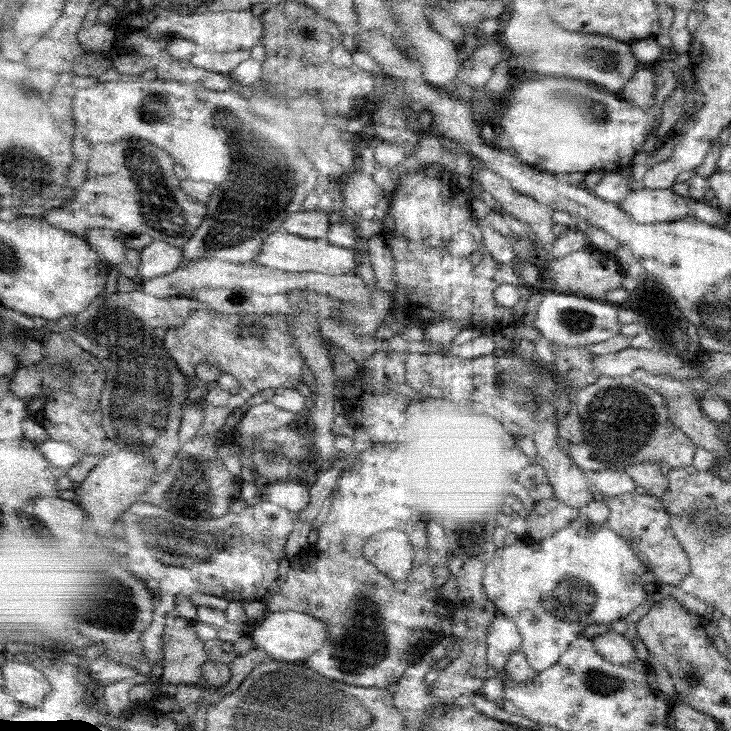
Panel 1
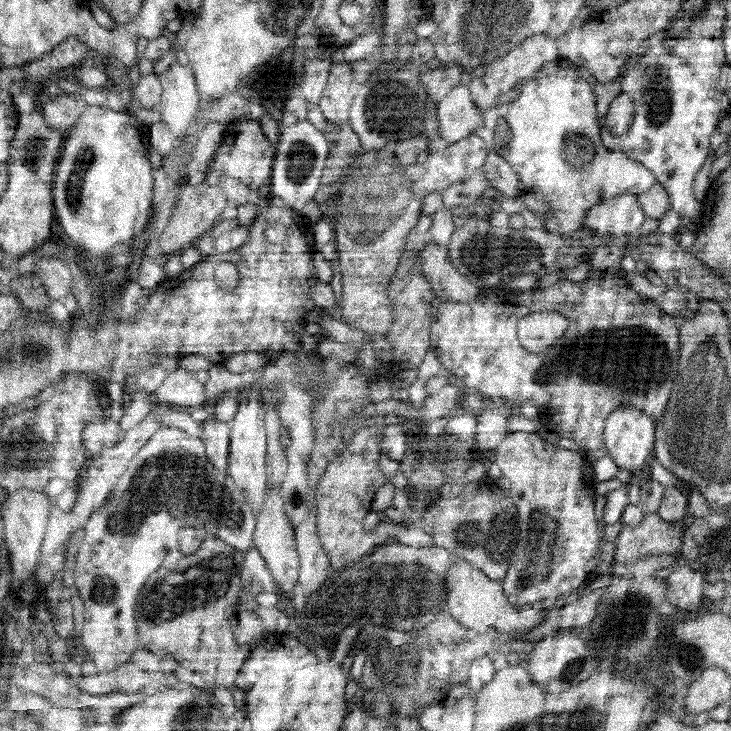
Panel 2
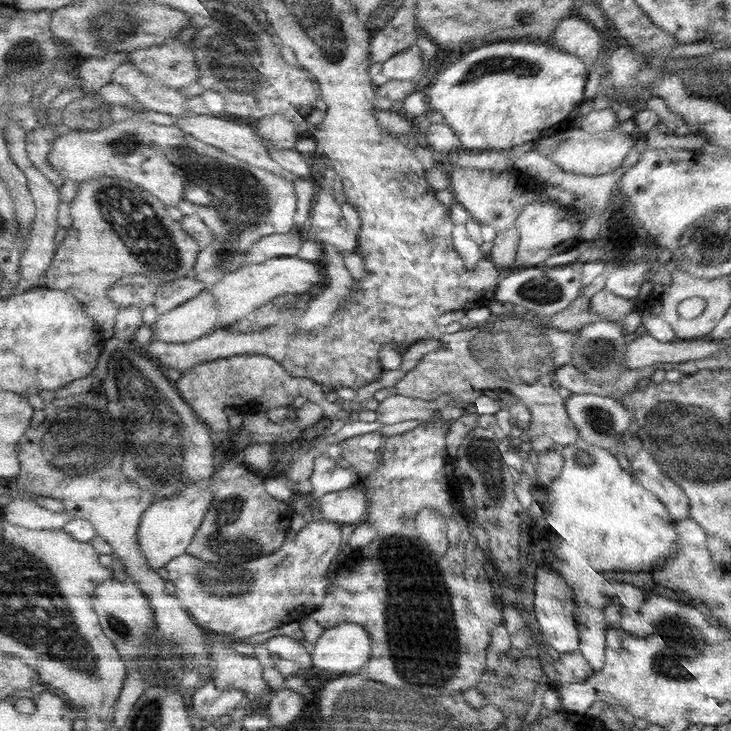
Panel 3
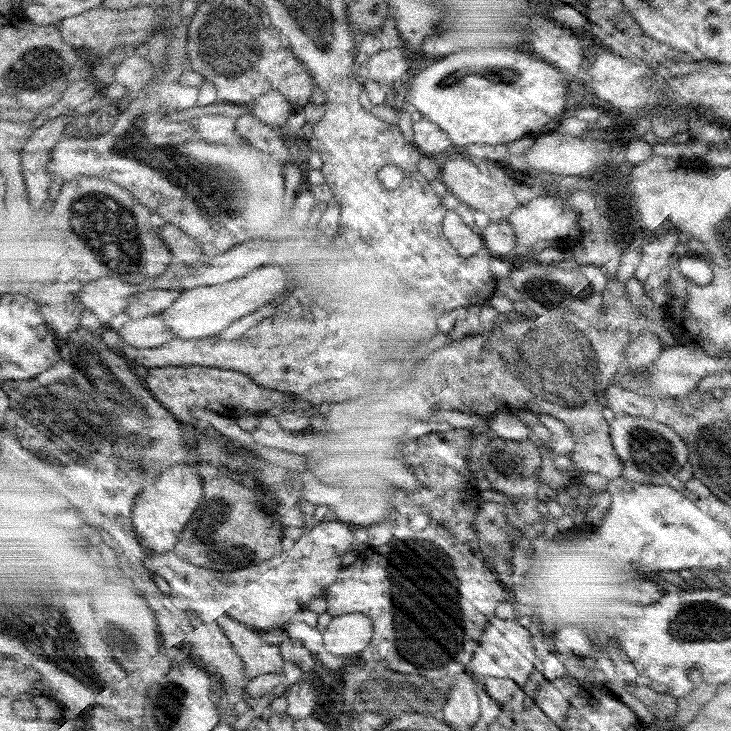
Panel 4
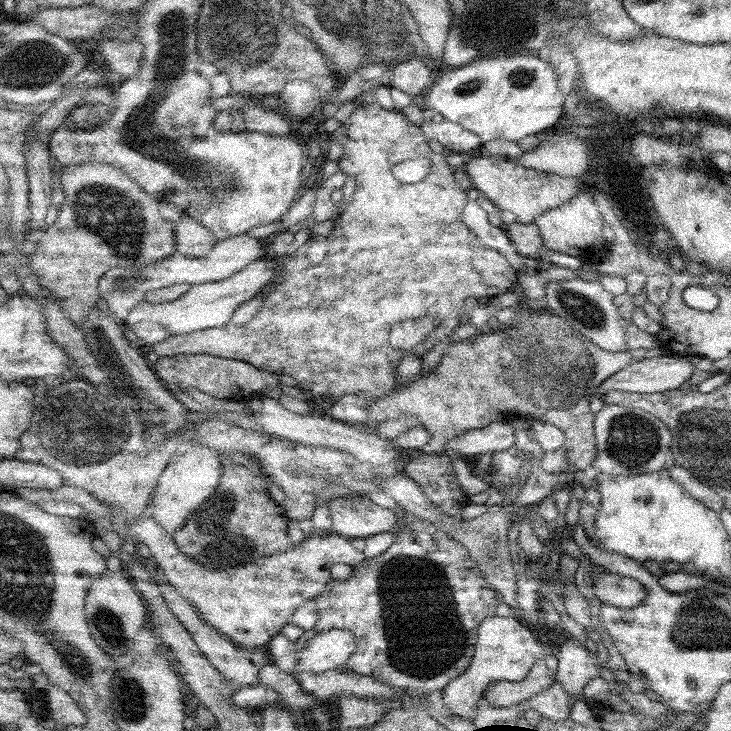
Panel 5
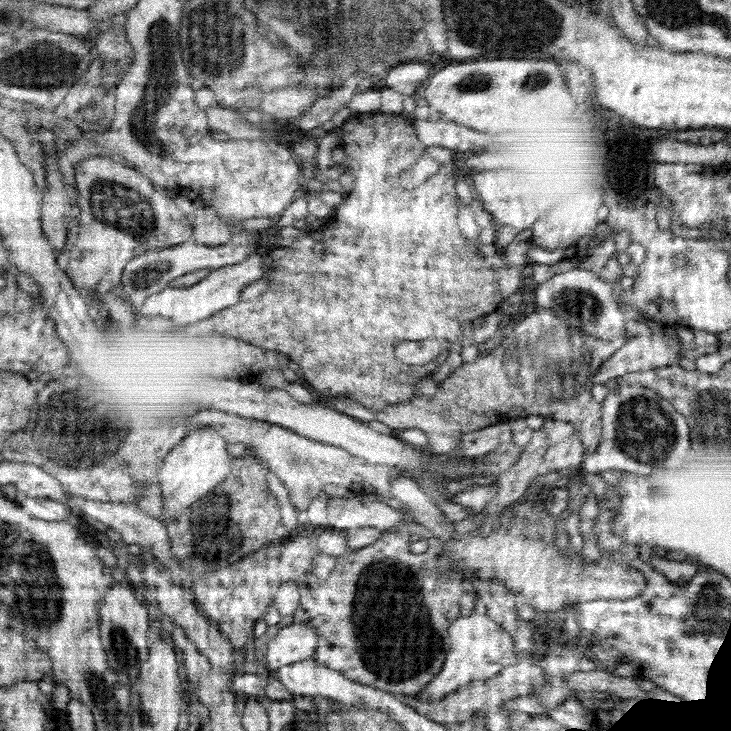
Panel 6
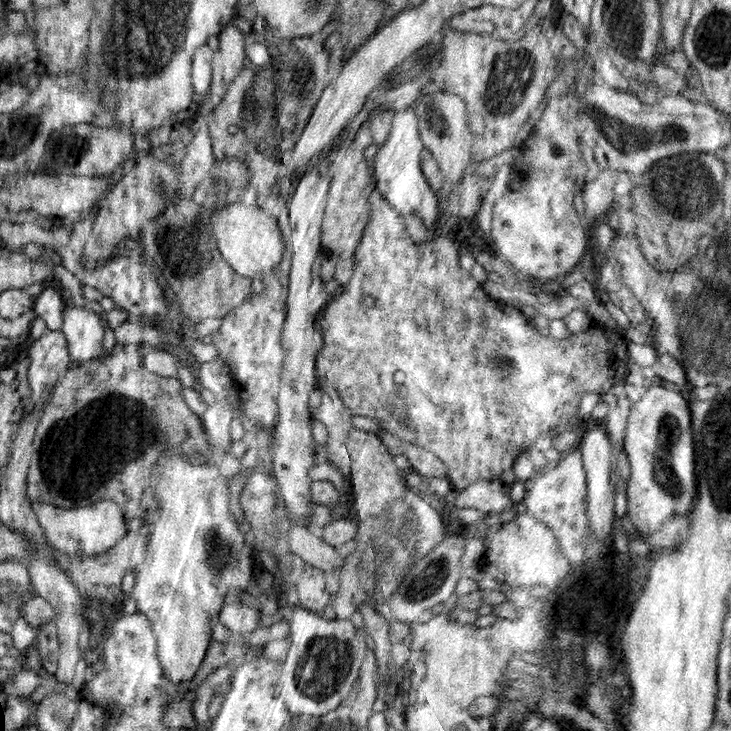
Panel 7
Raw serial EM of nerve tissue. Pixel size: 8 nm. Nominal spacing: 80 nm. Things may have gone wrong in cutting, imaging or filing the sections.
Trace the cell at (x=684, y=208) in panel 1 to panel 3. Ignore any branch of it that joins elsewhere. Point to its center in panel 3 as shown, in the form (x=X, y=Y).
(x=600, y=154)

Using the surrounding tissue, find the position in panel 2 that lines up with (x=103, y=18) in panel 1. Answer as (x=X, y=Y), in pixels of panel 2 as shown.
(x=22, y=650)

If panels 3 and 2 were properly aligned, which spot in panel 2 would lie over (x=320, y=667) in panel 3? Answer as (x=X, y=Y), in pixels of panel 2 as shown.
(x=643, y=469)

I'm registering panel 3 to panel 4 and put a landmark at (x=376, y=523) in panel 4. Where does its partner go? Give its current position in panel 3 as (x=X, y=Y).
(x=367, y=523)

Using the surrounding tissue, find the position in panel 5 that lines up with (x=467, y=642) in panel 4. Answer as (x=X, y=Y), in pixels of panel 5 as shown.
(x=465, y=645)

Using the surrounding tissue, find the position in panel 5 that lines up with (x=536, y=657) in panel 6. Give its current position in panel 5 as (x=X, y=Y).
(x=555, y=660)

